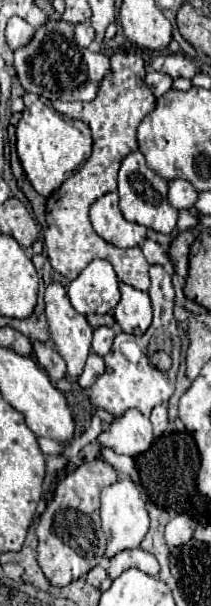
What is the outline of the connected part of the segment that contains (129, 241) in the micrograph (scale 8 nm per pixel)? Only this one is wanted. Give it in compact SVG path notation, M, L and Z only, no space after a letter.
M117 191L101 195L93 205L91 205L91 223L93 229L109 243L117 247L135 247L145 241L147 227L129 223L123 213L119 211L119 197Z

